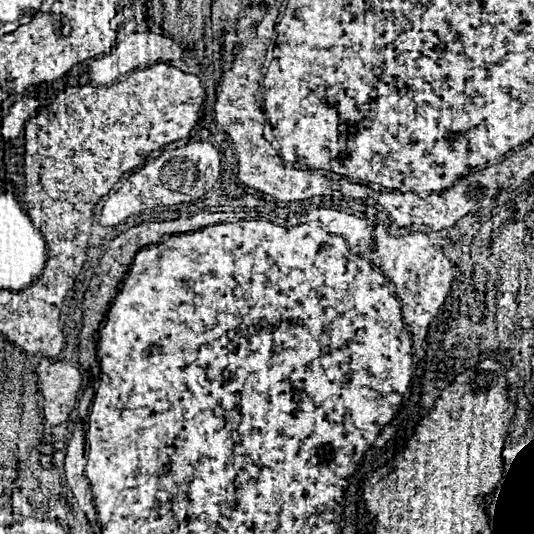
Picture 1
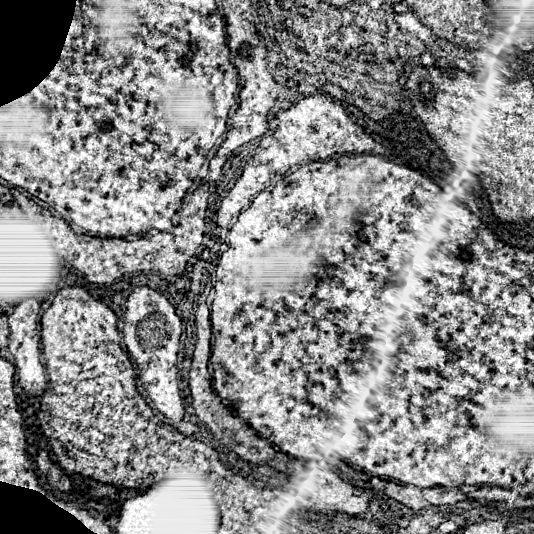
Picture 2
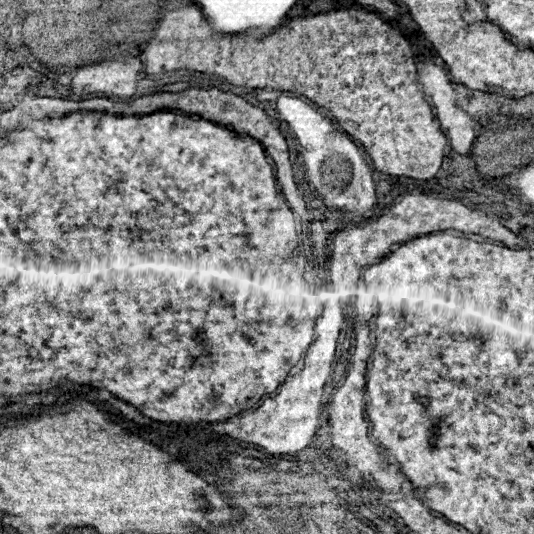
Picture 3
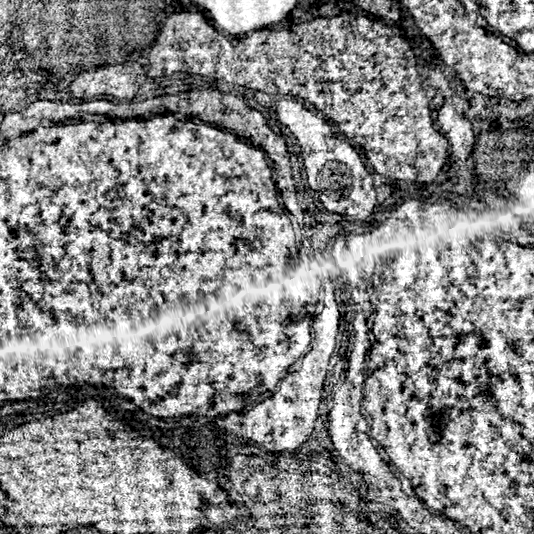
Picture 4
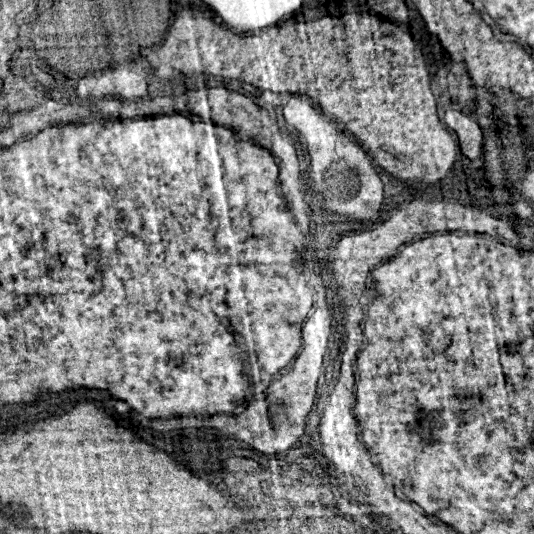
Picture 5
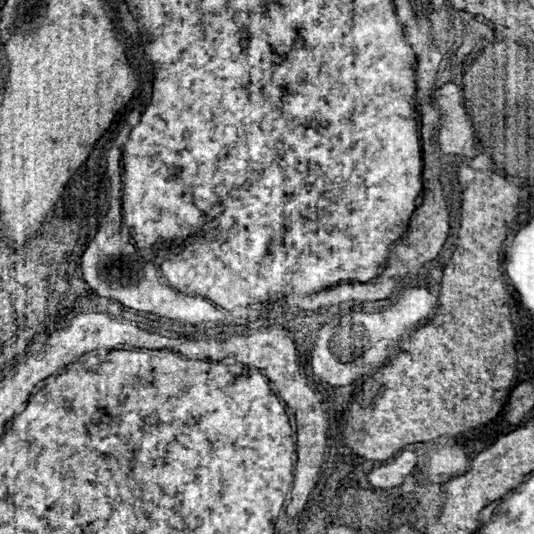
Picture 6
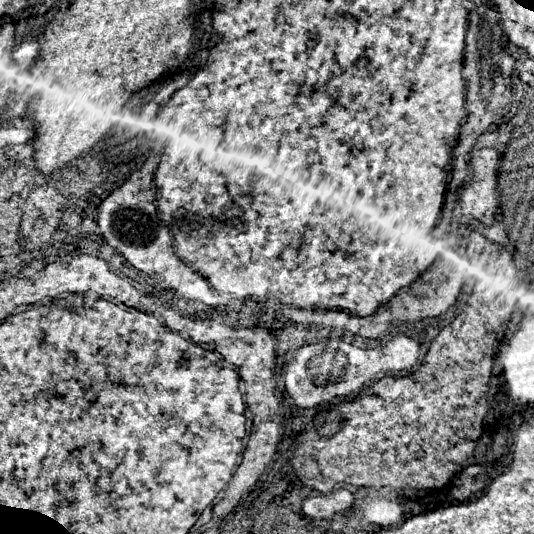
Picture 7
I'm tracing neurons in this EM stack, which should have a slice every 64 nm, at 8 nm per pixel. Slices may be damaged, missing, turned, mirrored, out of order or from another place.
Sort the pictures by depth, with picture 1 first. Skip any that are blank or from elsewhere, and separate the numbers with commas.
1, 2, 3, 4, 5, 6, 7

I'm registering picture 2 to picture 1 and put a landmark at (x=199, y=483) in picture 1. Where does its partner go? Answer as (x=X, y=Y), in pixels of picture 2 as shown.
(x=460, y=383)

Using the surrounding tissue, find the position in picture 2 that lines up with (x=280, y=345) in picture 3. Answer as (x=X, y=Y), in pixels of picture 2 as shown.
(x=290, y=201)

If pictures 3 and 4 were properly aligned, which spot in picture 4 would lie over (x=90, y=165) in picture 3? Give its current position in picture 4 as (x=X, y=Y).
(x=91, y=168)

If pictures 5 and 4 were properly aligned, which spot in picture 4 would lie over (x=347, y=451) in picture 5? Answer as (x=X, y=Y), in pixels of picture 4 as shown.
(x=354, y=449)

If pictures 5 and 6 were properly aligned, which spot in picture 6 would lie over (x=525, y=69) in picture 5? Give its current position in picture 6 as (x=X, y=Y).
(x=455, y=532)

